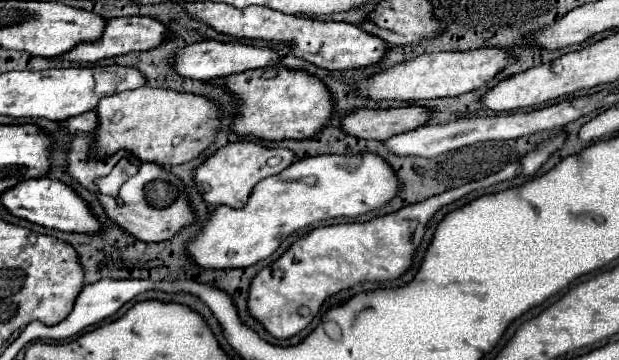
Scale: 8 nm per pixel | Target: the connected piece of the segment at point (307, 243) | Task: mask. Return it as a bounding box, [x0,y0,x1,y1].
[249,186,481,338]

